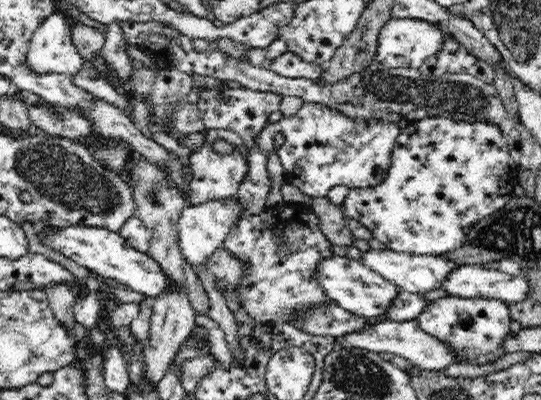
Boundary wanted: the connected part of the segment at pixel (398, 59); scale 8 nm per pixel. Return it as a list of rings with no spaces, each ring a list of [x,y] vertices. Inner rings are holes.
[[[392,18],[385,26],[382,26],[378,36],[374,62],[390,69],[412,68],[420,70],[426,58],[438,54],[443,49],[444,37],[446,36],[447,32],[442,27],[428,23],[424,19]]]

